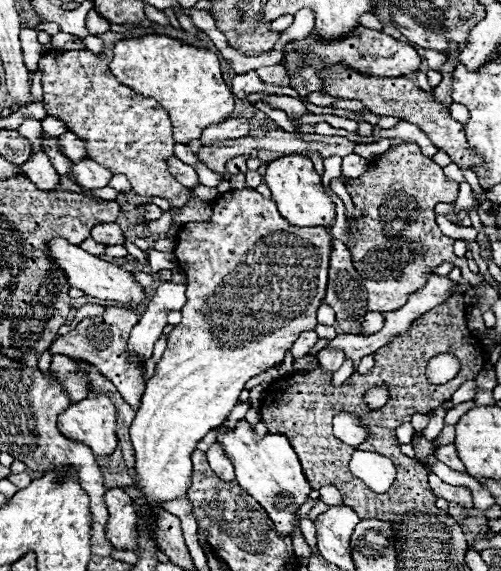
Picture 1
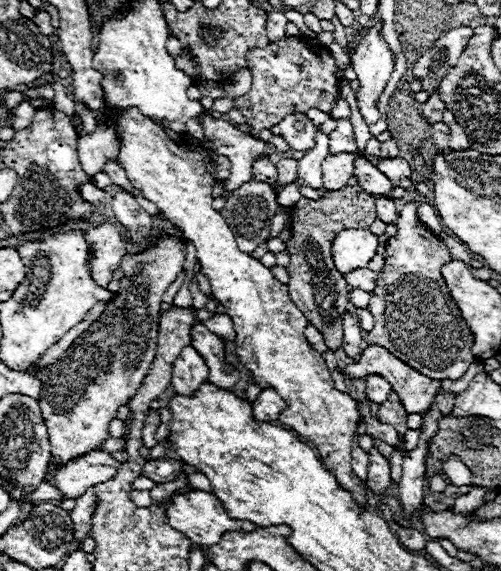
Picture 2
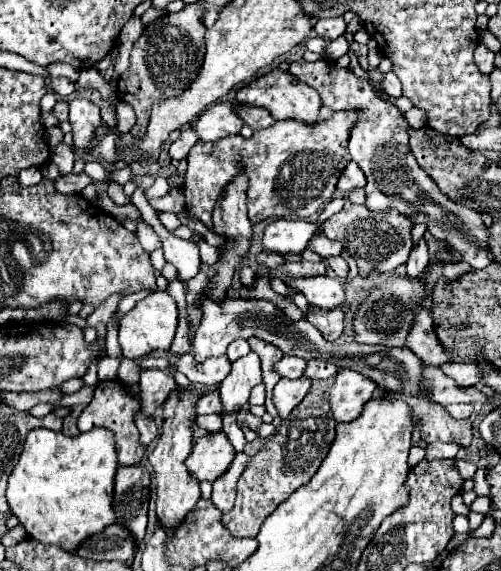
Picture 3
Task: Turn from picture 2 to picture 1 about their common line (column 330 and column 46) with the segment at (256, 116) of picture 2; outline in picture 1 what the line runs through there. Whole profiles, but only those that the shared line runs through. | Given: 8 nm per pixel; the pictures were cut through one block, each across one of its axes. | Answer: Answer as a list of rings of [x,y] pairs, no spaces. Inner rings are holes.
[[[104,48],[102,56],[94,56],[90,50],[52,50],[44,54],[38,62],[38,68],[44,74],[44,106],[50,116],[62,120],[70,132],[78,134],[88,144],[92,160],[106,166],[112,174],[128,176],[136,194],[158,196],[168,200],[172,208],[182,208],[186,206],[190,192],[166,170],[176,144],[170,118],[158,102],[120,84],[108,70],[110,58],[110,48]]]

